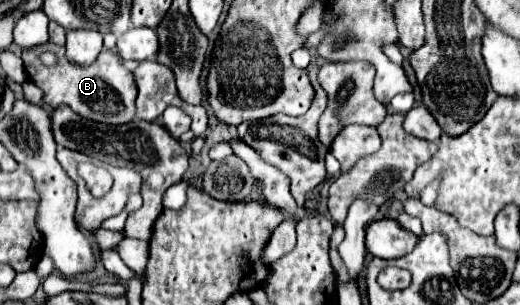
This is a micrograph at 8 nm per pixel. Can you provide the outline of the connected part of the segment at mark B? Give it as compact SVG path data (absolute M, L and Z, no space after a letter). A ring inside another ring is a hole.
M47 42L43 46L23 50L21 58L25 62L29 80L35 82L45 92L45 104L49 104L51 108L57 108L57 104L67 104L79 116L95 122L107 122L107 124L123 124L135 118L137 86L133 74L119 64L119 56L115 52L103 50L91 66L77 66L65 58L63 46L55 46ZM43 52L53 52L57 56L57 64L43 66L43 62L39 60Z

